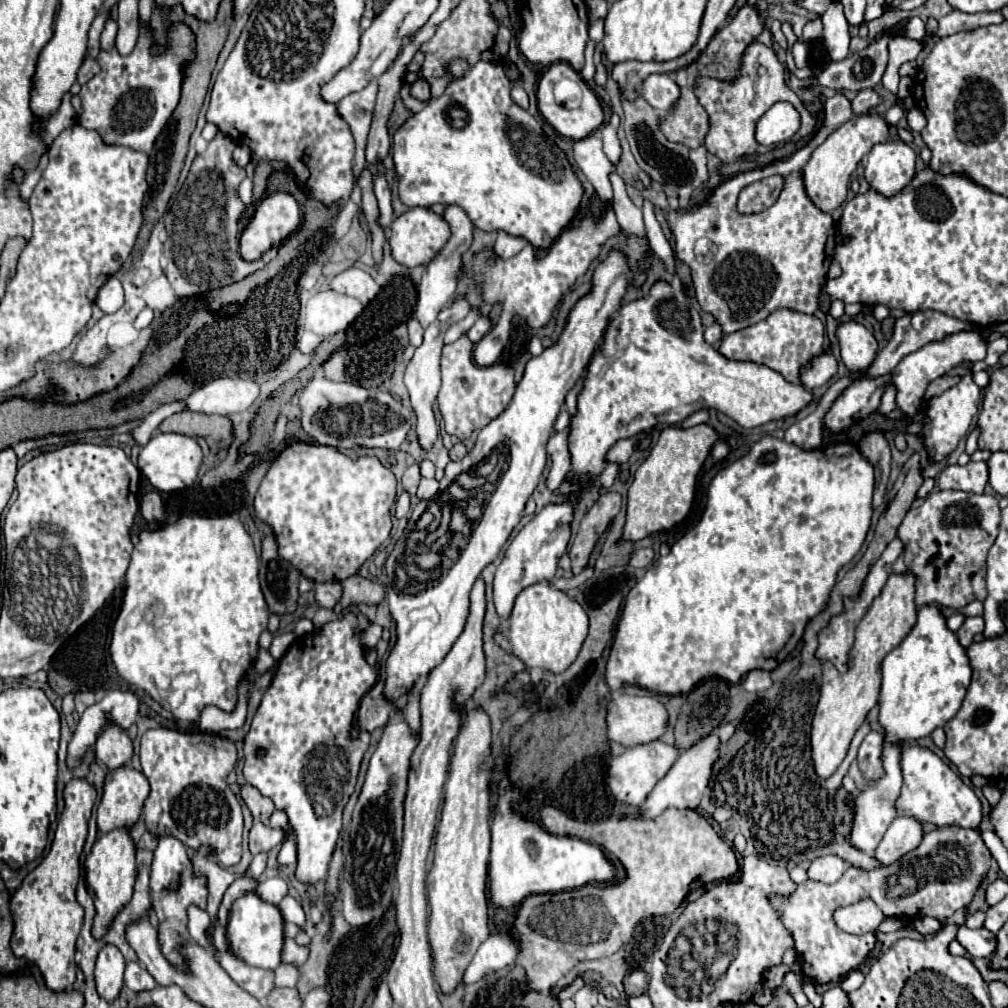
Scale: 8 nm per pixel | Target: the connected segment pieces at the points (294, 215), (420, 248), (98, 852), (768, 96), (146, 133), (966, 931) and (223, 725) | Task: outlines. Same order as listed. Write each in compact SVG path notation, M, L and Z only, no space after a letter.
M276 192L276 194L268 194L264 196L258 204L254 214L248 218L242 234L240 234L240 252L242 258L252 262L258 260L268 248L272 246L280 246L298 226L300 226L300 206L296 202L296 198L292 194L286 192Z
M410 208L408 212L400 214L392 226L390 226L390 248L392 248L392 256L398 264L414 268L414 266L424 266L428 264L428 260L432 260L432 256L440 254L440 250L444 248L444 244L450 238L450 228L444 222L442 216L434 214L430 208Z
M116 828L104 836L98 836L92 852L86 858L84 872L88 890L96 904L96 920L92 932L96 940L100 940L100 936L108 932L108 924L112 924L112 916L116 916L116 912L120 912L120 908L124 908L132 898L132 888L136 882L136 862L134 862L134 844L130 840L128 830Z
M754 42L746 48L744 66L740 78L736 82L722 82L714 78L700 76L700 84L696 84L696 98L710 114L710 130L706 134L704 146L710 154L716 154L720 160L730 162L742 156L761 155L777 146L762 146L754 140L754 124L756 120L778 100L788 100L790 104L800 104L801 126L793 136L793 141L798 141L815 131L817 120L807 111L800 98L790 90L784 78L784 66L776 58L776 54L760 42Z
M174 26L170 30L170 48L160 56L150 54L150 30L140 28L140 38L132 54L120 56L116 48L100 52L98 64L102 66L102 72L80 90L82 116L78 116L78 124L100 132L106 144L120 144L148 154L156 136L178 106L182 66L192 58L194 36L186 26Z
M962 924L958 928L956 940L968 950L968 954L972 958L988 958L996 950L996 936L992 932L988 932L986 928L970 930L968 926Z
M250 670L248 676L242 680L240 684L240 698L238 698L238 706L234 712L222 712L218 710L216 706L208 706L204 708L202 712L202 718L200 718L200 724L198 728L202 732L208 732L208 734L220 734L222 730L236 730L244 724L244 718L246 718L246 698L248 698L248 690L250 690L250 682L256 678L256 670Z

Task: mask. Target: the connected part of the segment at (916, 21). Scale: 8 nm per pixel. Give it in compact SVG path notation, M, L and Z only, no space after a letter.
M914 16L914 18L910 18L910 22L904 26L904 32L906 32L910 38L914 38L914 40L922 40L924 34L926 34L926 24L924 24L922 18Z

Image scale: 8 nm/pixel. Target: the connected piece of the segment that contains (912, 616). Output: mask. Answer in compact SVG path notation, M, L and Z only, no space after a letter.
M912 572L906 574L890 574L886 586L880 596L872 602L866 616L856 628L856 640L850 652L848 672L840 674L830 662L822 664L822 690L816 706L816 714L812 720L812 760L814 770L820 778L832 776L832 772L844 760L850 740L854 732L864 724L870 708L876 706L880 694L880 664L884 656L908 636L908 632L916 626L918 606L914 602L916 594L916 576Z

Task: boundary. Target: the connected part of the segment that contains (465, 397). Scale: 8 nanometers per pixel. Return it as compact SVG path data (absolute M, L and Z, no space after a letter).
M464 332L456 342L444 346L442 360L442 388L438 392L438 410L444 418L446 432L466 440L472 432L484 428L492 418L496 418L512 400L514 394L514 368L510 362L498 362L490 368L478 368L472 360L472 342Z

